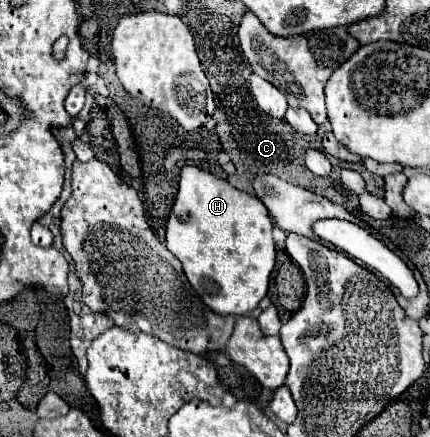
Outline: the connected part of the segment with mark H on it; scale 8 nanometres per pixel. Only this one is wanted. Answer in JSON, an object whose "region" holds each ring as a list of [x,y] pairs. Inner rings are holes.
{"region":[[[186,165],[180,173],[178,195],[166,223],[166,247],[182,263],[190,285],[200,299],[218,315],[248,315],[268,293],[270,273],[276,263],[276,245],[272,239],[272,219],[256,195],[238,191],[228,181]]]}

